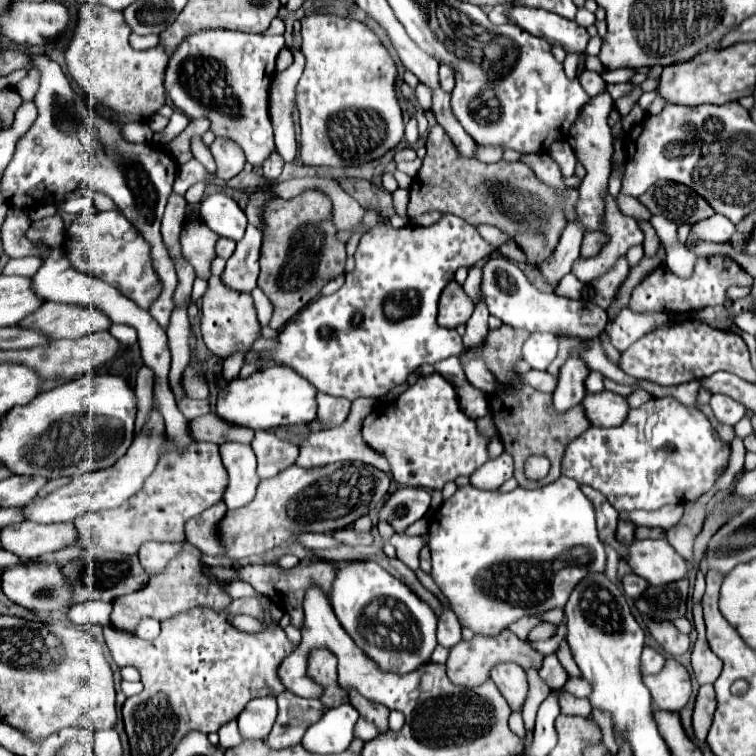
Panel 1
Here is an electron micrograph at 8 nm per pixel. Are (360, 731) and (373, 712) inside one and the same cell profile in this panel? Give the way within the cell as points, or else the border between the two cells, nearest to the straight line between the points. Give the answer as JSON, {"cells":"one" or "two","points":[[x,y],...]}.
{"cells":"two","points":[[360,717],[363,717],[363,719],[369,721],[369,723],[374,723],[375,727],[378,729],[379,735]]}

